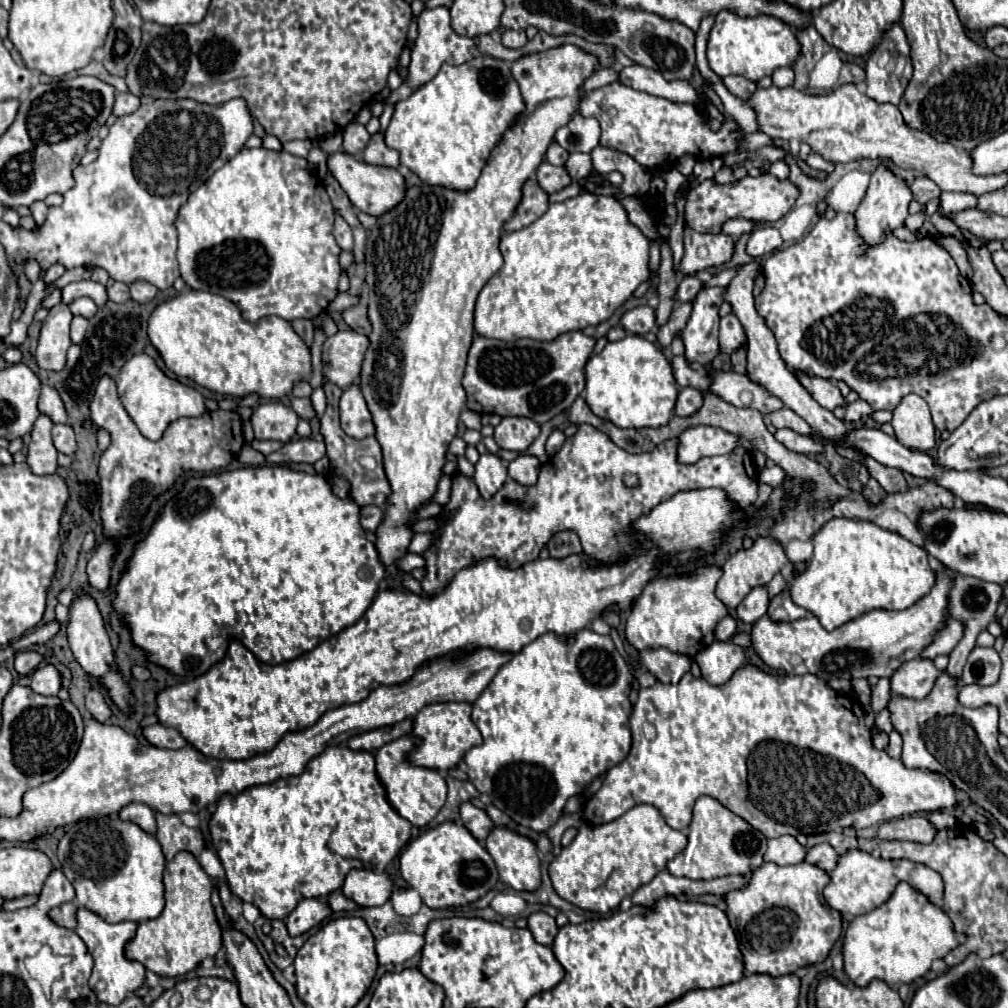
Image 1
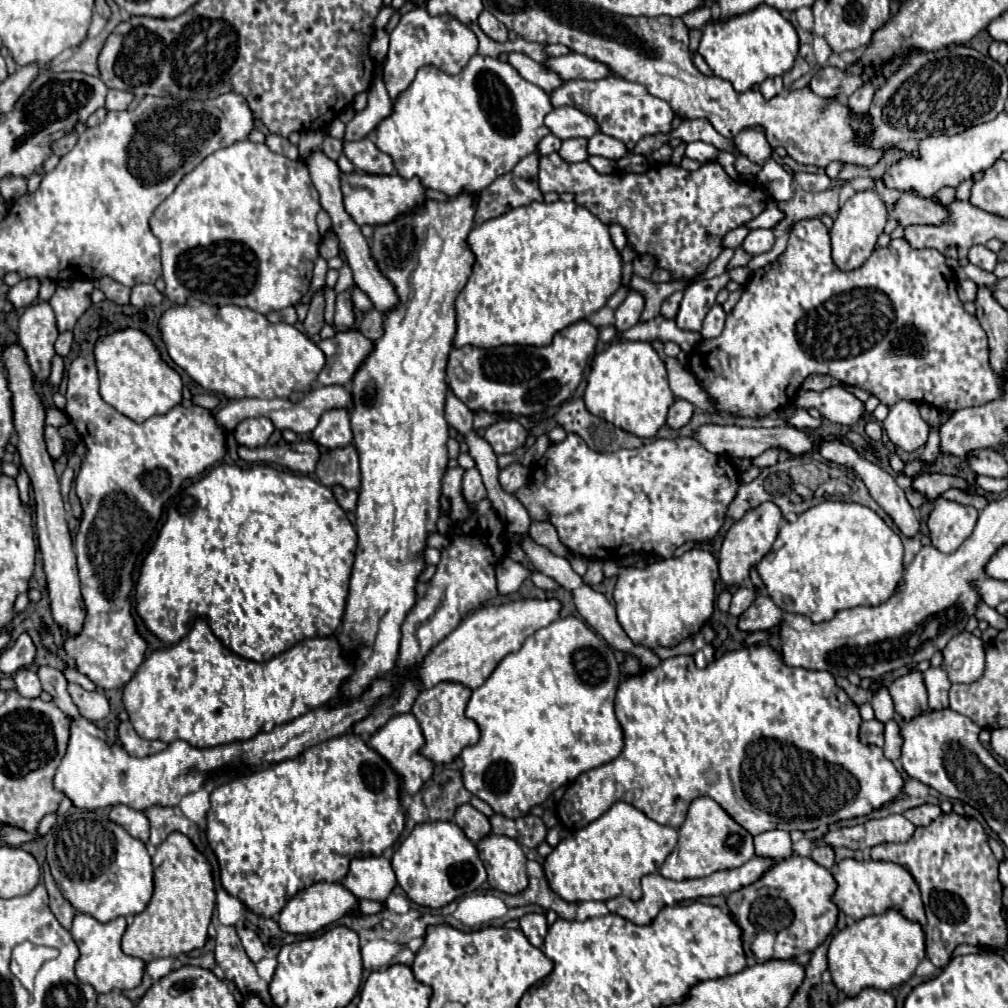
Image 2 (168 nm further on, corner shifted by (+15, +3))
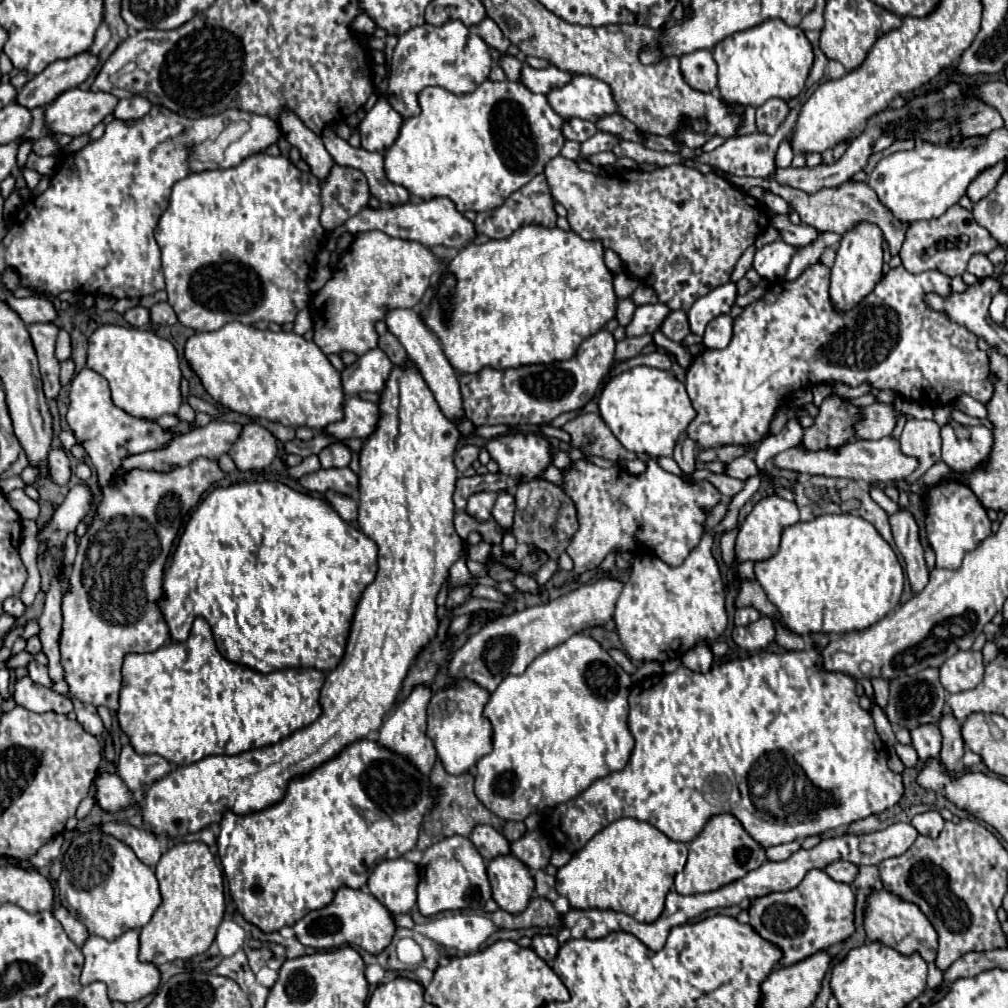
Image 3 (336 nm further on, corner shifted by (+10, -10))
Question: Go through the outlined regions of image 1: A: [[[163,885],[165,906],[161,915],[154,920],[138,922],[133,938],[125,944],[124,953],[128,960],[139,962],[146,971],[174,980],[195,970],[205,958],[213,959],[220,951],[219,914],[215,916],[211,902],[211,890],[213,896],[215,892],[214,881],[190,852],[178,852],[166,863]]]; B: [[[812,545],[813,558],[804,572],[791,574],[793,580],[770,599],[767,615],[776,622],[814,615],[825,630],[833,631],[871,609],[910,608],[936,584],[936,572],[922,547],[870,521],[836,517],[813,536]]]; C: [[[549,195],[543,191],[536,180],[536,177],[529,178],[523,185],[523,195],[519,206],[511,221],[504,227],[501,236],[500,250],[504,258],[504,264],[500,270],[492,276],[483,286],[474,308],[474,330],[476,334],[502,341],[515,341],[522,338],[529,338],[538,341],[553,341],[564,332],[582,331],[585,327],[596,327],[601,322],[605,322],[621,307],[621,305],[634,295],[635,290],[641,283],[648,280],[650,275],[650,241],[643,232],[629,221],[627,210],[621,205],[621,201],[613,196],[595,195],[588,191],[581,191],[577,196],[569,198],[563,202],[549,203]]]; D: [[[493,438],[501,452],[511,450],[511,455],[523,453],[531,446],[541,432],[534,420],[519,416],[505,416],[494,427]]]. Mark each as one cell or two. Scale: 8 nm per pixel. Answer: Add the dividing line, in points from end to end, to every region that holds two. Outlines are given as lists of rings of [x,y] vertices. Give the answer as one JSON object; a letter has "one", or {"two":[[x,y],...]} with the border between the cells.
{"A":"one","B":{"two":[[788,583],[792,599],[810,614]]},"C":{"two":[[550,203],[547,209],[530,224],[515,231],[504,233]]},"D":"one"}

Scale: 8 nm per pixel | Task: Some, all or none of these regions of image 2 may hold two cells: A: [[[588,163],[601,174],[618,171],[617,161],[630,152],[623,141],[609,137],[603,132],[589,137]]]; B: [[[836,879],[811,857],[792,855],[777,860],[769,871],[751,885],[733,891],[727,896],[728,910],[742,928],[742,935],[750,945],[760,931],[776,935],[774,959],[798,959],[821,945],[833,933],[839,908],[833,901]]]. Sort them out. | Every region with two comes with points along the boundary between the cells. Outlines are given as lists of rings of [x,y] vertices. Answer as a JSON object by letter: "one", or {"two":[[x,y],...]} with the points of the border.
{"A":{"two":[[589,156],[605,156],[616,162]]},"B":"one"}

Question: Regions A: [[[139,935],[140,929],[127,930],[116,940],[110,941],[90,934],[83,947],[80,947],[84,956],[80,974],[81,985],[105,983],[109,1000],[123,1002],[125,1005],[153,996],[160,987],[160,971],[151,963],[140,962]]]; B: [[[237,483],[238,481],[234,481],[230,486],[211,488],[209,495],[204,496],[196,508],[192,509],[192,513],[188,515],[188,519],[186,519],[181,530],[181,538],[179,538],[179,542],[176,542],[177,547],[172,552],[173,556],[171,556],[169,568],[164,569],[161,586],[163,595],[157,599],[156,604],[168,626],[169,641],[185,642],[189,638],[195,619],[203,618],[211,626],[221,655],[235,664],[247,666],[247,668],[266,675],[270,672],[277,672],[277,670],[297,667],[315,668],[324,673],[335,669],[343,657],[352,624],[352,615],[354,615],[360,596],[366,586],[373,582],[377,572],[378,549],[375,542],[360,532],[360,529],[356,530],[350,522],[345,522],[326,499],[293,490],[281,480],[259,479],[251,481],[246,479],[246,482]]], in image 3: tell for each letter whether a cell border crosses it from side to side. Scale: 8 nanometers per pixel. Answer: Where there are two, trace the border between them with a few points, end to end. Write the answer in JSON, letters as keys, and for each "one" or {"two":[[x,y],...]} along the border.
{"A":"one","B":"one"}

